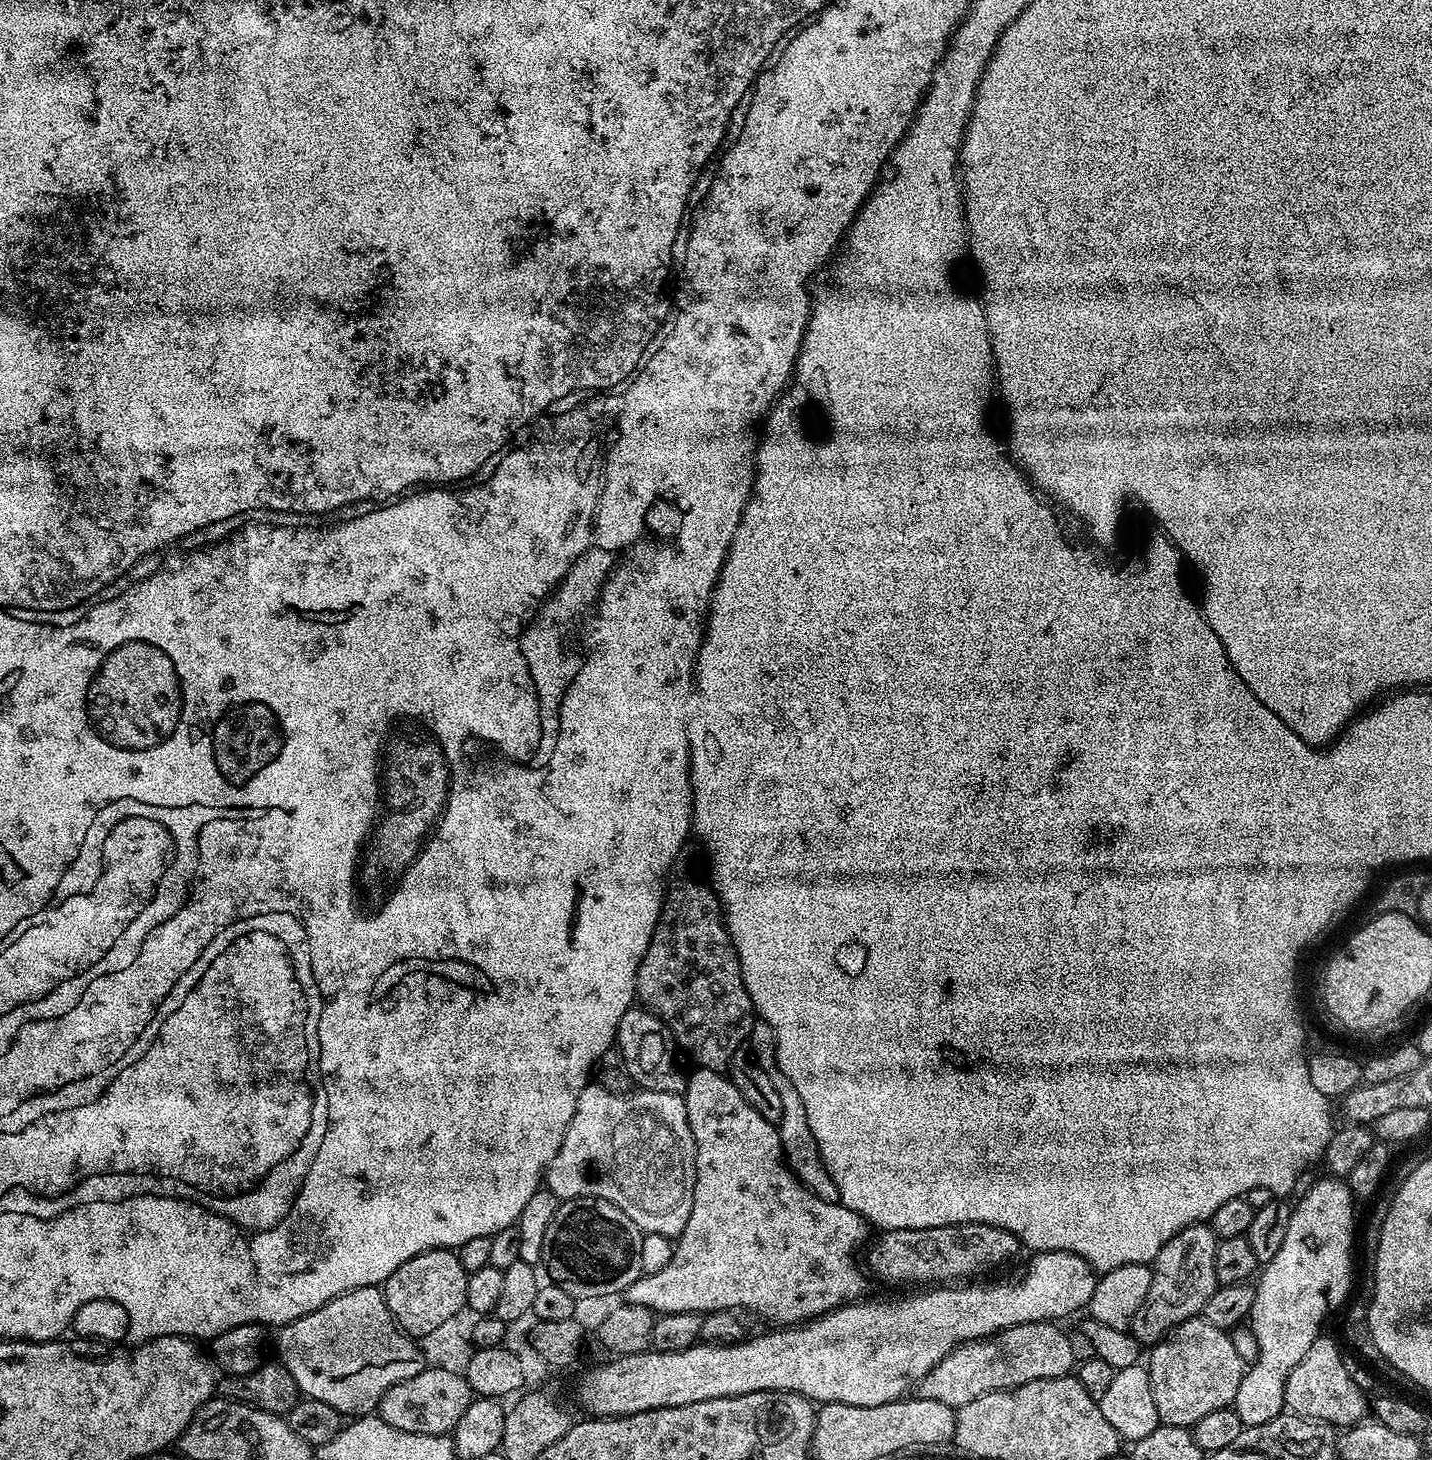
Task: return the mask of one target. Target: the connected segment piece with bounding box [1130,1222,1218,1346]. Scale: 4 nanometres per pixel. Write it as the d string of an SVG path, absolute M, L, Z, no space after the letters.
M1207 1223L1187 1224L1182 1231L1174 1234L1162 1250L1158 1250L1152 1269L1150 1294L1146 1294L1146 1302L1142 1310L1134 1318L1131 1334L1142 1346L1151 1346L1163 1340L1173 1328L1182 1322L1199 1317L1204 1311L1210 1294L1217 1290L1214 1274L1214 1254L1217 1238Z

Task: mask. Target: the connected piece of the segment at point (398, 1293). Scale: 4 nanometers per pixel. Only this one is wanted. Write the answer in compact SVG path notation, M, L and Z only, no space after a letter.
M435 1248L429 1252L418 1254L414 1258L410 1258L402 1266L398 1266L398 1270L394 1270L394 1274L390 1274L390 1278L384 1281L382 1291L384 1293L384 1301L390 1310L390 1314L396 1323L413 1338L421 1338L426 1334L430 1334L432 1330L438 1329L443 1323L448 1322L458 1310L462 1310L466 1305L466 1282L468 1281L468 1271L462 1266L459 1255L455 1251L447 1248Z

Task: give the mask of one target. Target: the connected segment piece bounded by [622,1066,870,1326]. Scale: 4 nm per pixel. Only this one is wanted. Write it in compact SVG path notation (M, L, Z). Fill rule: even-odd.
M699 1066L693 1067L693 1069L692 1073L690 1071L687 1073L682 1093L686 1106L686 1118L690 1122L690 1130L694 1134L694 1146L696 1147L696 1181L694 1182L694 1206L690 1210L690 1222L686 1222L684 1231L675 1241L672 1257L670 1262L666 1262L666 1267L663 1270L658 1270L658 1274L650 1274L649 1276L641 1274L624 1291L623 1299L634 1306L646 1306L657 1314L665 1312L670 1314L682 1314L683 1312L707 1314L709 1312L743 1310L745 1313L753 1312L754 1315L769 1320L772 1323L769 1325L772 1326L802 1324L814 1320L818 1316L825 1316L826 1313L833 1312L842 1304L859 1301L867 1293L864 1291L868 1288L869 1277L861 1265L861 1269L856 1265L856 1248L863 1249L869 1239L870 1225L868 1221L863 1220L858 1213L850 1210L846 1205L839 1202L826 1202L815 1196L806 1186L802 1186L802 1182L784 1163L779 1127L771 1124L766 1118L762 1118L762 1114L758 1114L758 1110L754 1110L754 1106L750 1106L750 1102L746 1102L746 1098L742 1098L738 1086L734 1086L734 1082L728 1079L723 1071Z

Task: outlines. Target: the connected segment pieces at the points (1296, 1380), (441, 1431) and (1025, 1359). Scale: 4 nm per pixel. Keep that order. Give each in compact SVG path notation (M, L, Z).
M1321 1334L1314 1342L1310 1342L1310 1350L1306 1350L1302 1362L1298 1362L1286 1378L1285 1409L1306 1420L1320 1420L1340 1430L1347 1430L1352 1425L1361 1423L1369 1415L1370 1400L1350 1378L1343 1365L1344 1355L1342 1349L1327 1334Z
M425 1366L414 1378L406 1378L406 1382L398 1382L382 1394L378 1415L390 1426L411 1434L448 1436L473 1399L472 1387L463 1374Z
M1039 1320L1004 1328L979 1340L967 1340L920 1379L914 1388L915 1395L921 1400L942 1402L955 1410L966 1406L966 1402L974 1402L974 1398L982 1398L982 1394L1005 1392L1026 1386L1026 1382L1067 1376L1077 1361L1070 1350L1069 1333L1060 1327L1059 1323Z

